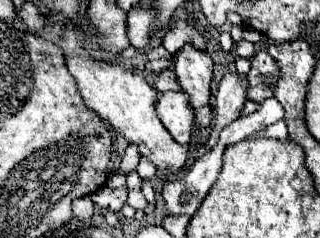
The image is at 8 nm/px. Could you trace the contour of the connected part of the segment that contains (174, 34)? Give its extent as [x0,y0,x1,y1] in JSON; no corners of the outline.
[164,20,206,52]

